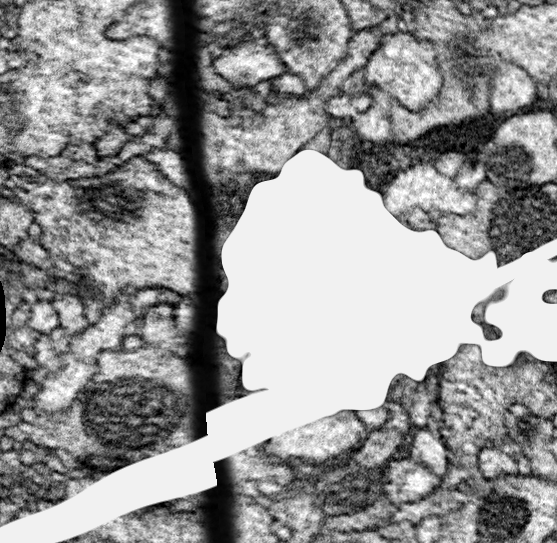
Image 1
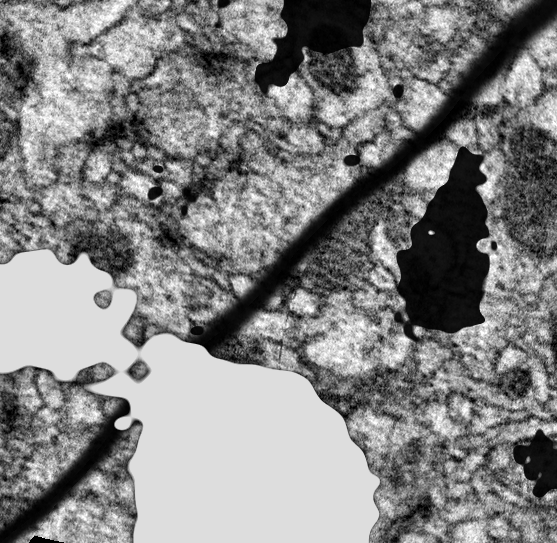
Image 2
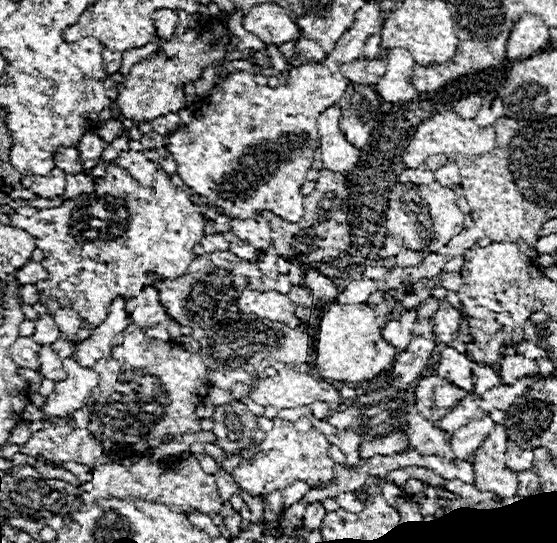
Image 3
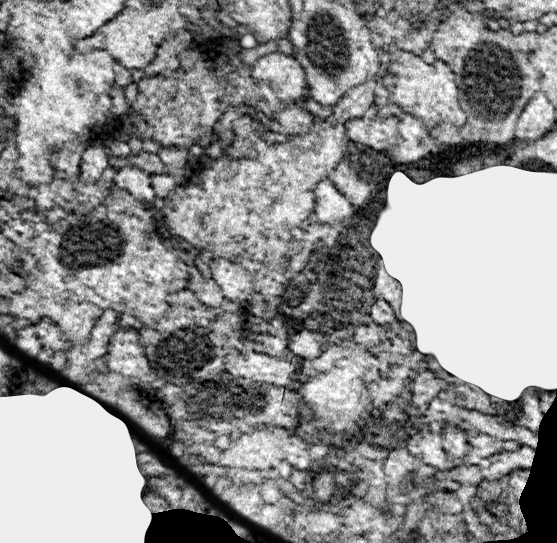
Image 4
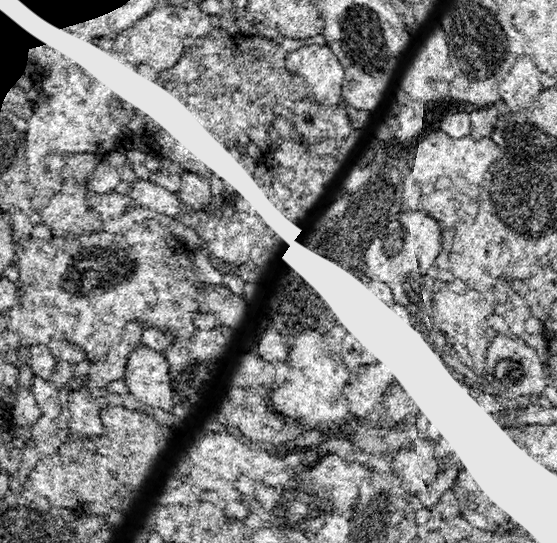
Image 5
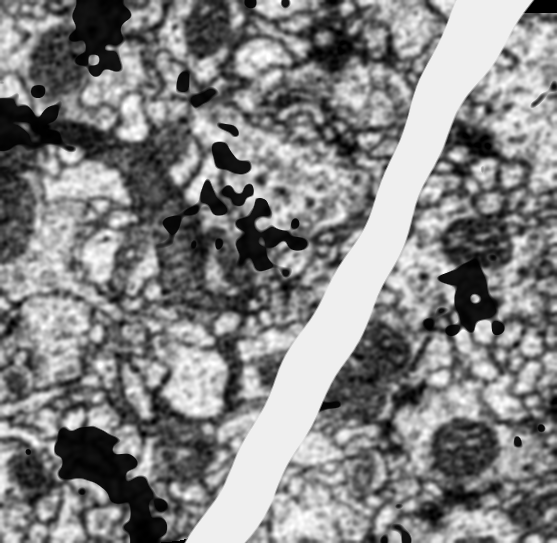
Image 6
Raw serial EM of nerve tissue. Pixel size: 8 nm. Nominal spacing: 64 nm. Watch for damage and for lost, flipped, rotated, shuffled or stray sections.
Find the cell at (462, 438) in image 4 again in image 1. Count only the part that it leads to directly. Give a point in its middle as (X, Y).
(456, 475)

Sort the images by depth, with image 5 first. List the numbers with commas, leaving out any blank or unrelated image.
5, 2, 4, 6, 3, 1

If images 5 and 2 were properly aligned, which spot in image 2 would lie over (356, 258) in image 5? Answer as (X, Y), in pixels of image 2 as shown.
(359, 240)

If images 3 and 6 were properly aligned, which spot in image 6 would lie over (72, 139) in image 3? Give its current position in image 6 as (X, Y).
(506, 162)

